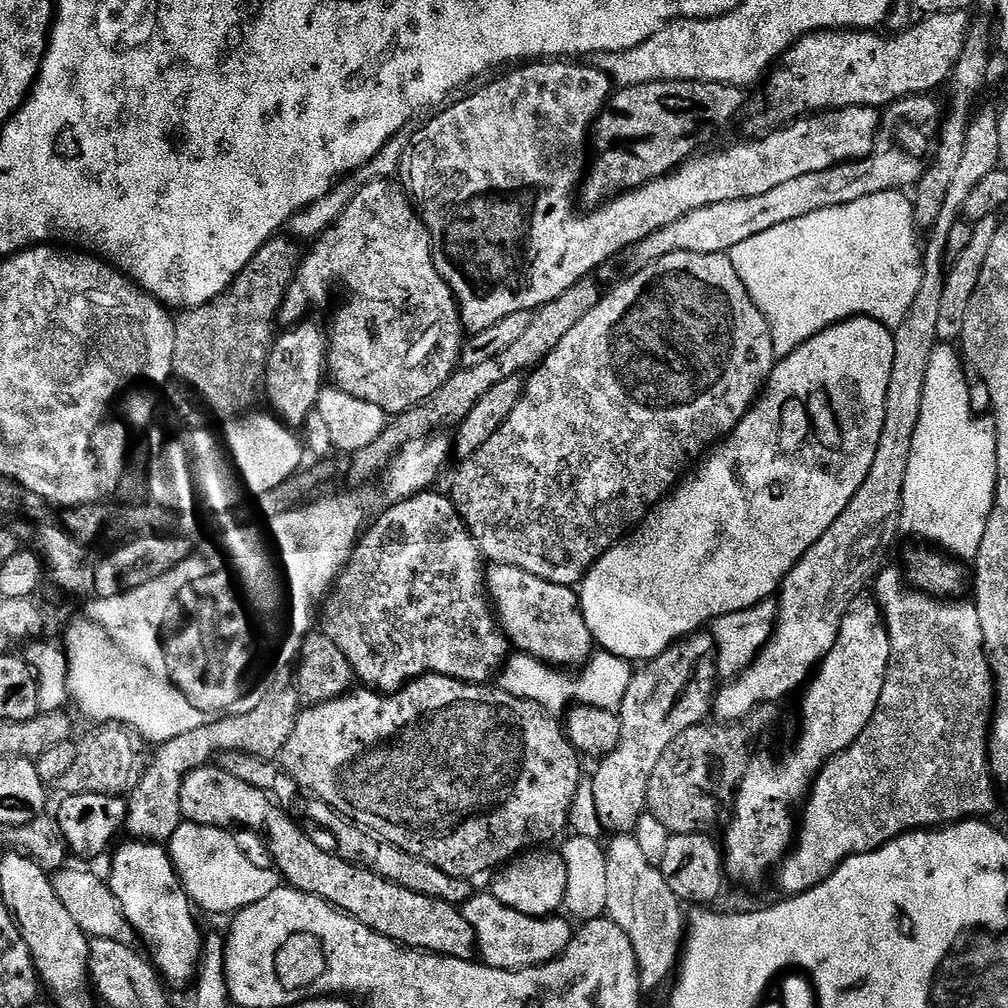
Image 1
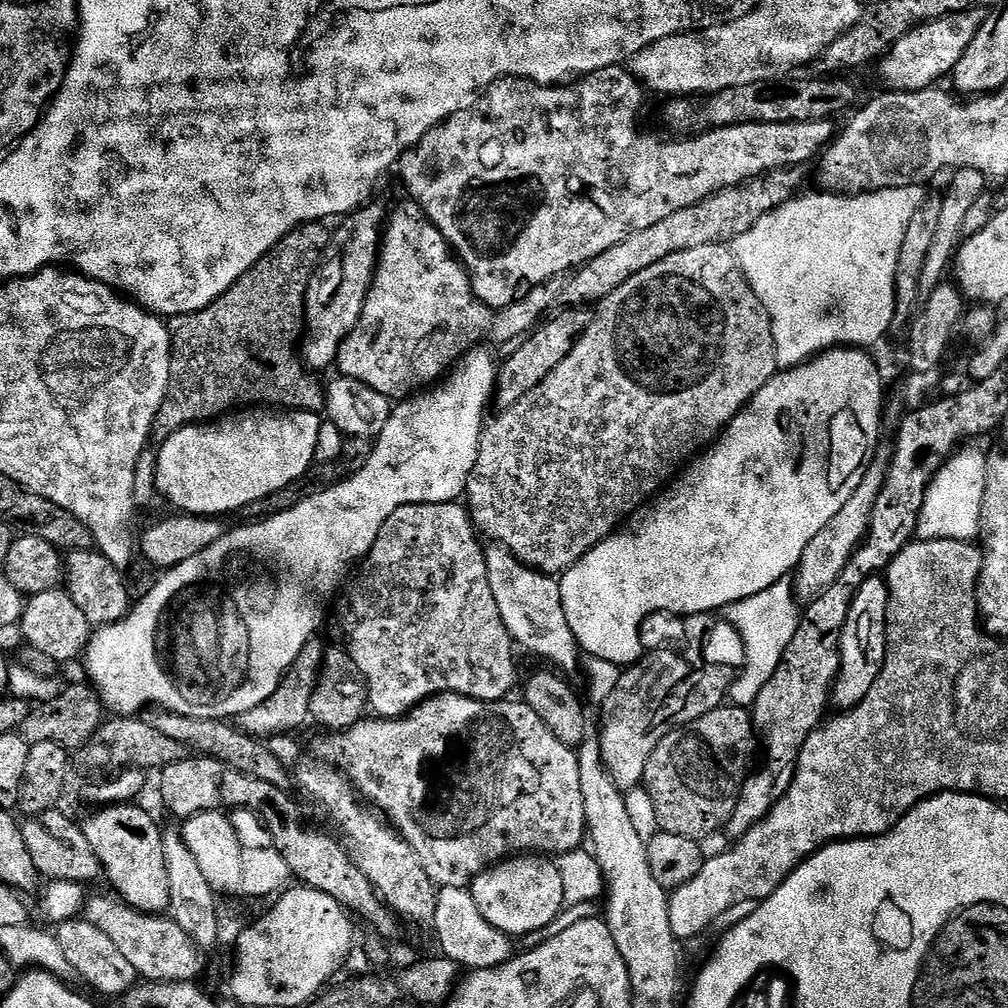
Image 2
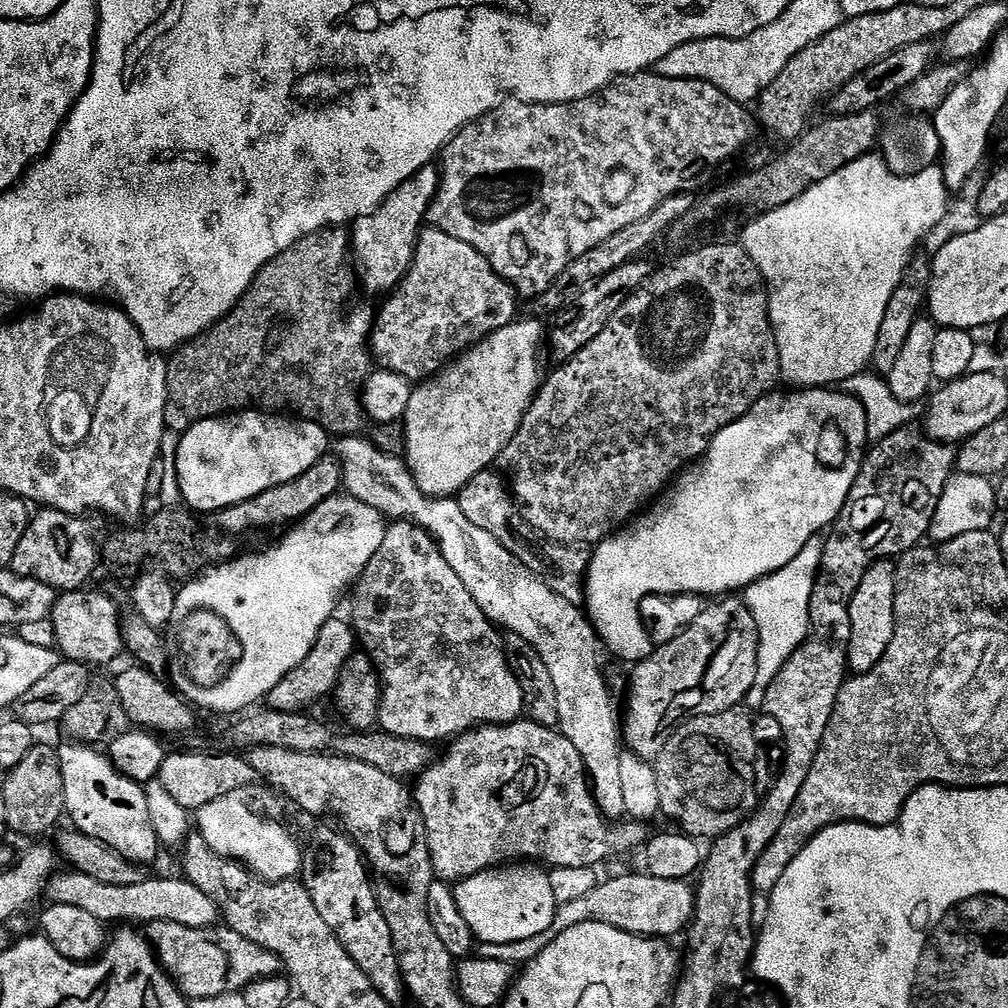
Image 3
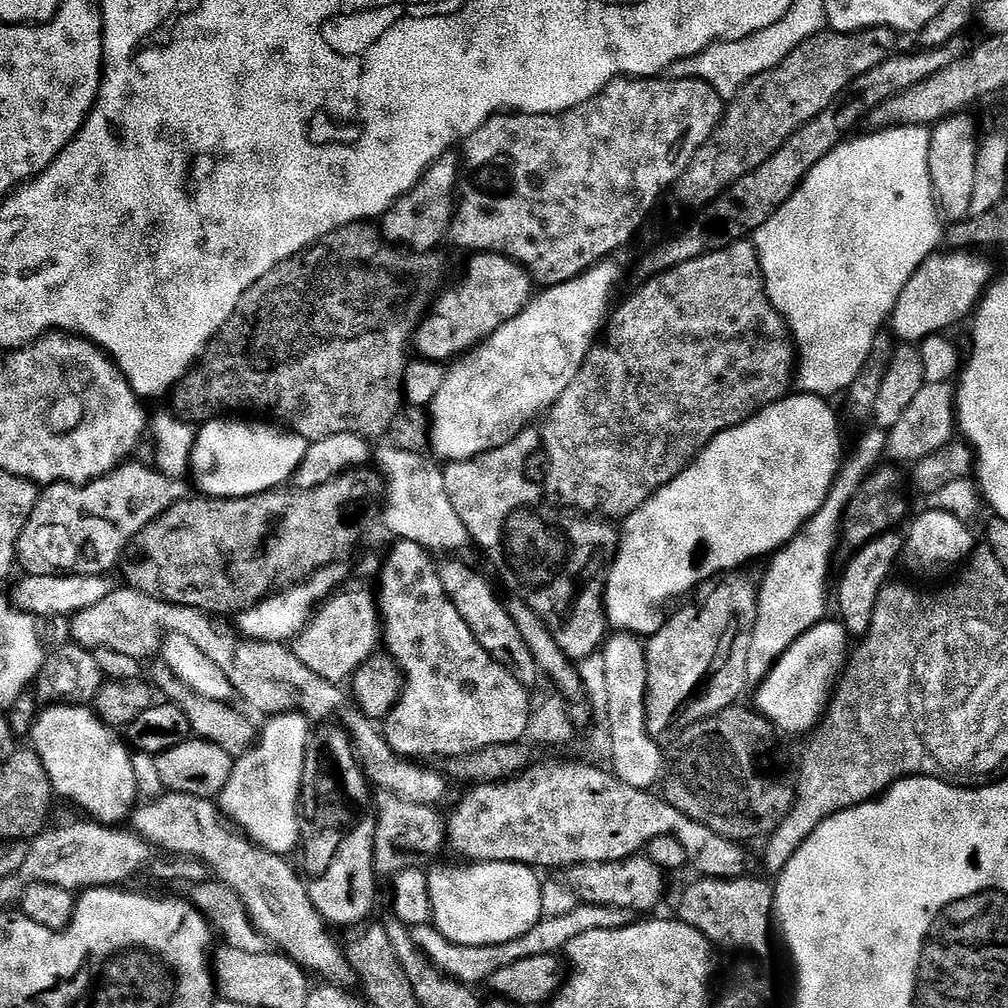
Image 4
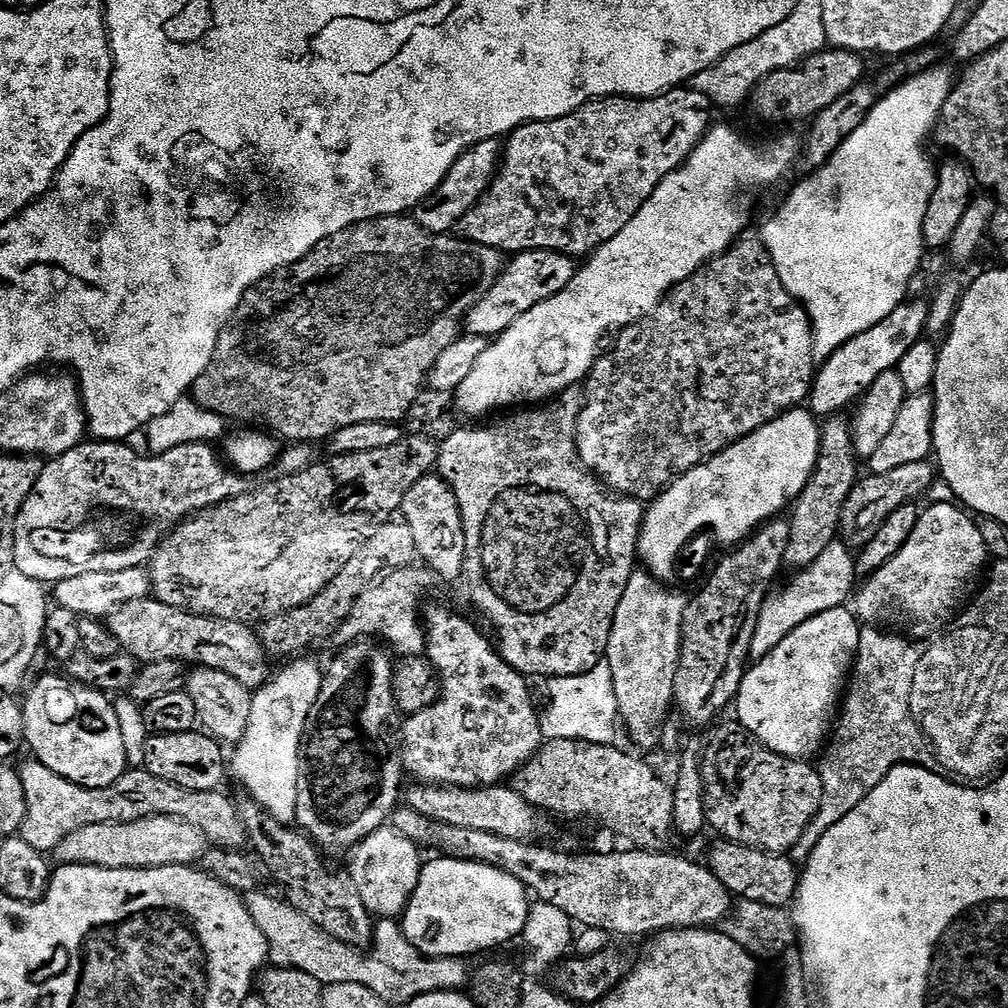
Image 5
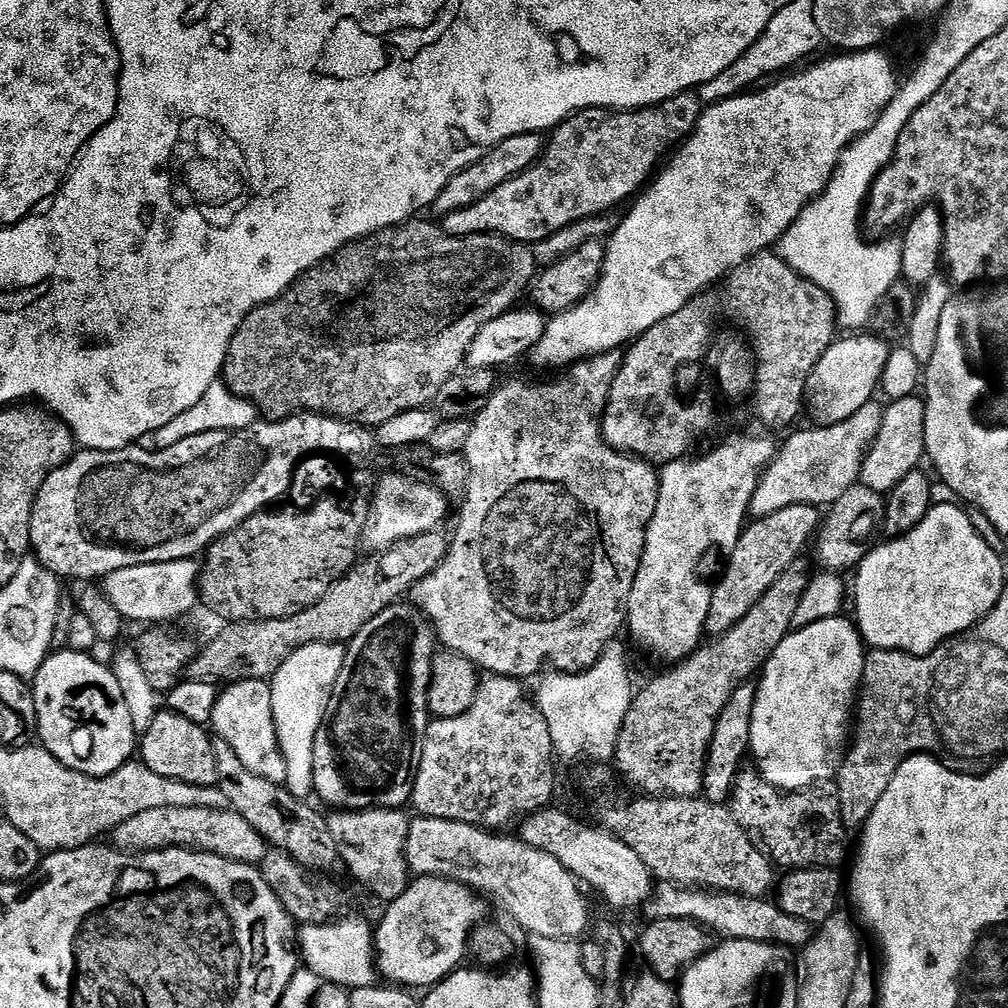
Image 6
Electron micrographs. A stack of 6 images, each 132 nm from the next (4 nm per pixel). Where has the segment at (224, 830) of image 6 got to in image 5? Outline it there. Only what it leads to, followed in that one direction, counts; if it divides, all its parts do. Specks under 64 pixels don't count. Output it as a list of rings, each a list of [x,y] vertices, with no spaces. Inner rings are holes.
[[[144,816],[125,824],[95,824],[74,830],[56,847],[55,863],[89,864],[103,868],[157,868],[158,866],[189,866],[200,862],[210,845],[208,839],[190,822],[177,816]]]

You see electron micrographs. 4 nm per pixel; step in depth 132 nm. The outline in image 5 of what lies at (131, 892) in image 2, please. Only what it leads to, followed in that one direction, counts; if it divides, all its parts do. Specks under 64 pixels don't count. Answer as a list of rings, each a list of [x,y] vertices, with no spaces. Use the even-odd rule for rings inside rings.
[[[44,676],[23,701],[24,739],[37,761],[84,788],[109,788],[129,771],[128,744],[109,697],[71,678]]]

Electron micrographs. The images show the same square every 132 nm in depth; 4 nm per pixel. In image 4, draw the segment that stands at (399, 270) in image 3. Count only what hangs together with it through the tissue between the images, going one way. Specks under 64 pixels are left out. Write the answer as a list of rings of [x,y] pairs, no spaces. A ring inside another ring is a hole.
[[[445,154],[429,166],[419,182],[405,196],[392,203],[382,217],[382,231],[389,244],[403,246],[414,252],[439,249],[452,227],[454,201],[458,196],[458,160]]]

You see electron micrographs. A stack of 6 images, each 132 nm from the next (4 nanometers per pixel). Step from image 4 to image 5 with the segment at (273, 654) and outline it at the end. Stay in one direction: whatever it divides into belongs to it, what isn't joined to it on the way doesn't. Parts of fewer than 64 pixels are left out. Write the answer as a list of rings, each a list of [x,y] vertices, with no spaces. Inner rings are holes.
[[[149,596],[128,602],[107,619],[106,625],[118,638],[123,651],[143,665],[178,660],[188,666],[216,668],[237,679],[249,690],[264,687],[270,679],[270,656],[263,639],[257,633],[255,636],[252,633],[255,631],[246,624],[185,612],[183,608],[163,604]]]

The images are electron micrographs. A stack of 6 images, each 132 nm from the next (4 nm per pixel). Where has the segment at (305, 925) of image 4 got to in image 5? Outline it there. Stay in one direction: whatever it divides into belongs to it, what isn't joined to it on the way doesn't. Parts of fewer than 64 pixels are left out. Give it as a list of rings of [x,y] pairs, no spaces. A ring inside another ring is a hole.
[[[39,762],[19,765],[22,786],[26,790],[28,813],[22,838],[36,852],[55,853],[56,847],[74,830],[95,824],[125,824],[144,816],[177,816],[202,830],[209,845],[225,849],[243,849],[249,839],[248,829],[237,801],[223,796],[223,791],[195,792],[158,778],[146,770],[129,770],[109,788],[84,788],[72,780],[54,774]]]

